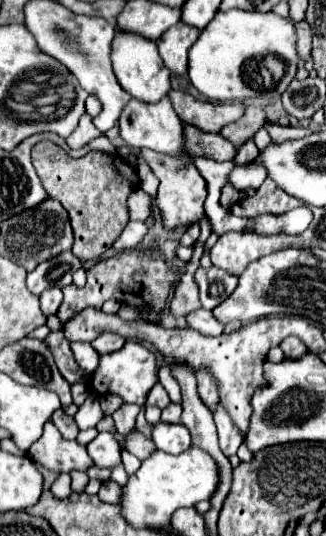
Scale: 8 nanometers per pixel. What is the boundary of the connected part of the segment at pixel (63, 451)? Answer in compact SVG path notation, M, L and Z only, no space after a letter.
M52 421L44 425L42 437L32 443L28 457L56 473L68 473L72 469L86 471L92 465L86 447L78 445L76 441L66 441Z

